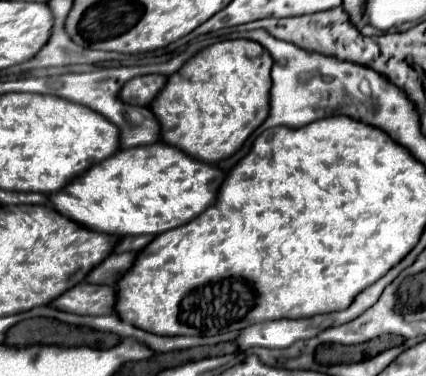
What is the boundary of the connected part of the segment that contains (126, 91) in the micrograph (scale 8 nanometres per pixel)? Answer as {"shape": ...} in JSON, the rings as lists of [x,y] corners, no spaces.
{"shape":[[[142,75],[142,77],[134,77],[134,79],[130,79],[122,87],[120,97],[122,97],[124,103],[148,107],[156,99],[156,95],[164,89],[164,85],[166,85],[166,77],[164,75]]]}

